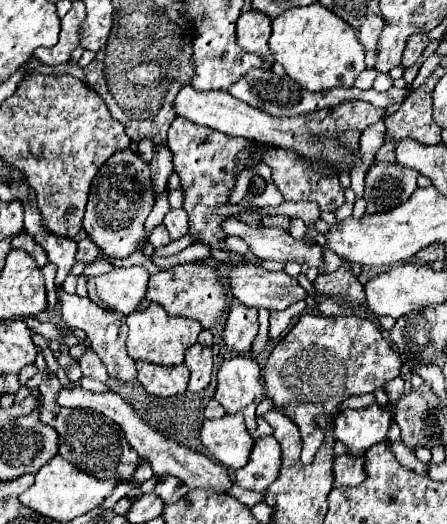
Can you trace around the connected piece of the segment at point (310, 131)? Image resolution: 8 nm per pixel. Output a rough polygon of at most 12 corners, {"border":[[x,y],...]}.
{"border":[[186,84],[174,110],[194,124],[310,158],[344,160],[336,142],[384,114],[346,102],[276,118],[228,92]]}

